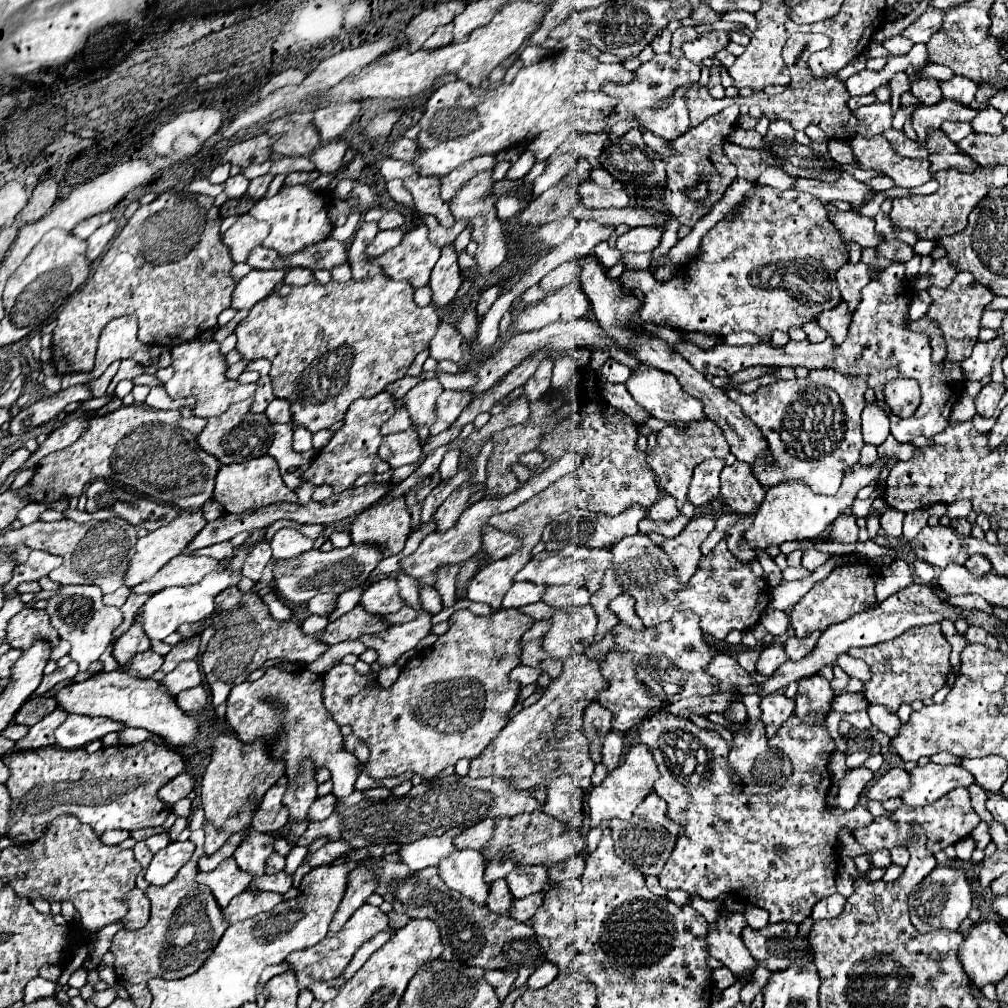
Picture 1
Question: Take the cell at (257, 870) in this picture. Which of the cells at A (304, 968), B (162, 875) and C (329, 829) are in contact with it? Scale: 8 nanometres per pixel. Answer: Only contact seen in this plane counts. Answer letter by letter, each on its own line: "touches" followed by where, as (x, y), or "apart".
A: apart
B: apart
C: apart

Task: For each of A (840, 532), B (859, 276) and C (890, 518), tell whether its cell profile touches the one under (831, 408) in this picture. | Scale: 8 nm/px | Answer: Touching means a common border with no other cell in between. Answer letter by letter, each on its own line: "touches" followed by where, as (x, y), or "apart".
A: apart
B: apart
C: apart

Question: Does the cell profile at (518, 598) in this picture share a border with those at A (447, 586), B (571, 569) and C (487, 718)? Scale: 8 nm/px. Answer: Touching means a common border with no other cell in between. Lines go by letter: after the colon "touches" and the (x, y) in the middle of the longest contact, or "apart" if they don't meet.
A: apart
B: touches (531, 582)
C: touches (510, 608)

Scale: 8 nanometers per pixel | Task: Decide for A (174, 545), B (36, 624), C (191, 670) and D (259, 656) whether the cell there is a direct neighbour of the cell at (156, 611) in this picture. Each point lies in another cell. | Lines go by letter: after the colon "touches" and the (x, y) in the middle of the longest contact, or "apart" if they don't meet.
A: apart
B: apart
C: apart
D: touches (219, 593)

